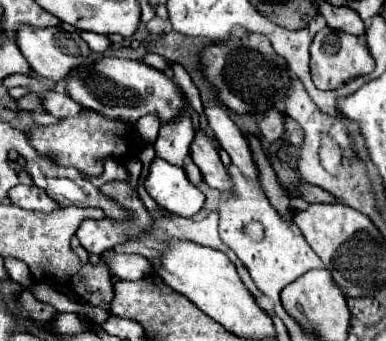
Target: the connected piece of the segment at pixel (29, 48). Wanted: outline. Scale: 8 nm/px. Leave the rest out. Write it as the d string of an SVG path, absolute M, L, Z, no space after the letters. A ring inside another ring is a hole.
M20 27L18 31L18 47L22 55L32 65L32 71L40 77L46 77L50 81L62 81L66 79L74 69L88 63L88 57L92 55L88 43L80 37L80 33L68 33L60 27L48 27L48 29L34 29L34 27Z

